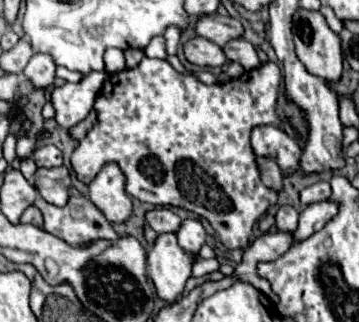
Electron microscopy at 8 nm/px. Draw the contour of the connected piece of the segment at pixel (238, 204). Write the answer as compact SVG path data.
M144 57L140 61L138 67L134 69L124 69L120 73L112 73L102 89L100 89L100 95L96 97L96 103L94 103L94 109L98 113L98 121L96 125L92 127L92 131L88 131L88 135L78 143L78 147L74 149L72 157L70 157L70 163L72 163L72 169L76 173L76 177L82 181L82 183L90 183L98 171L102 169L102 165L106 161L118 161L120 169L126 173L126 189L132 197L140 199L140 201L146 201L146 203L152 203L152 205L174 205L174 207L182 207L186 211L192 211L200 217L204 217L218 233L220 241L224 247L228 249L244 249L248 243L250 243L250 237L252 237L252 229L254 225L258 223L258 219L270 209L270 205L276 205L278 201L278 193L268 189L262 179L260 179L260 169L256 165L256 155L252 151L252 145L250 145L250 133L254 127L260 127L260 125L272 125L276 129L282 129L286 131L288 135L294 135L294 137L300 137L298 131L276 111L276 99L278 99L278 89L280 89L280 69L276 63L268 61L264 63L262 67L258 69L252 69L252 71L246 71L240 79L232 79L228 83L214 83L214 85L204 85L200 83L196 77L190 77L190 75L180 75L178 71L174 71L174 67L168 63L168 61L160 61L160 59L148 59Z

